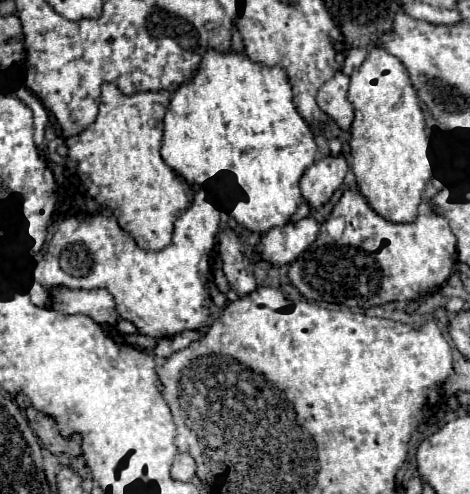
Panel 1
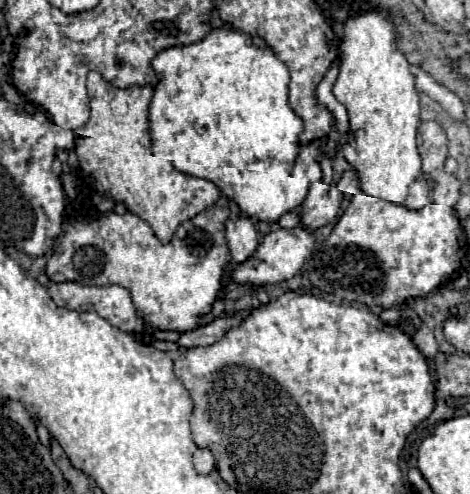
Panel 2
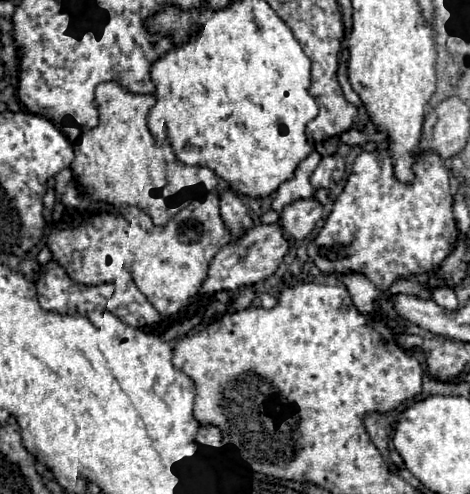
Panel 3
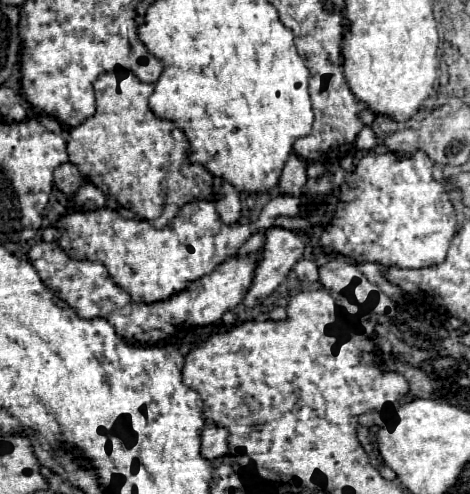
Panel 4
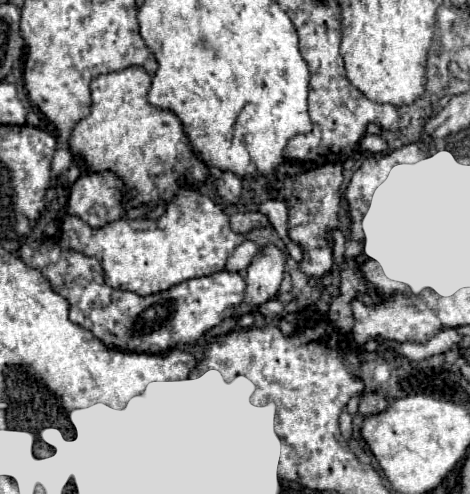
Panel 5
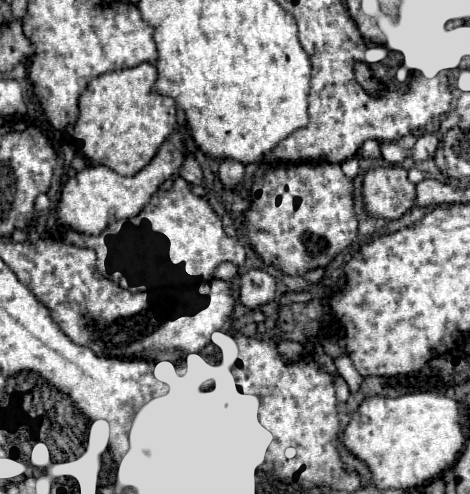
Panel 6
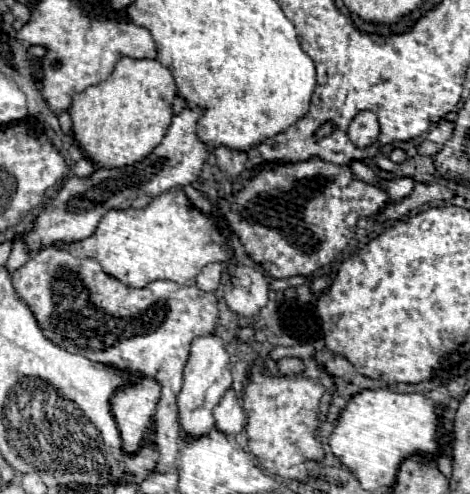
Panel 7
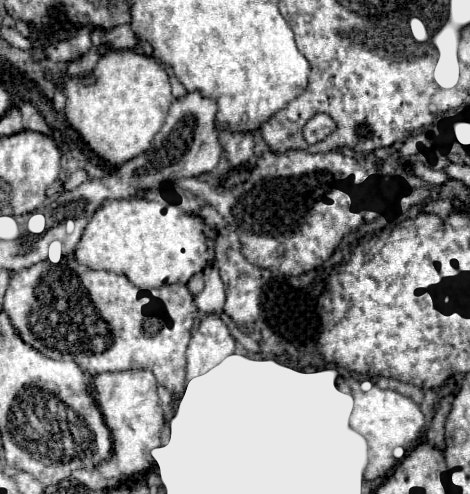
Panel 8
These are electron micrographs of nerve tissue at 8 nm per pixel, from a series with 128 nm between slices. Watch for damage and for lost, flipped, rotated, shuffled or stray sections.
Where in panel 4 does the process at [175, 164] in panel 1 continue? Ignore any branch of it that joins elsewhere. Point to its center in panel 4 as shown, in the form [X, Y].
[231, 79]

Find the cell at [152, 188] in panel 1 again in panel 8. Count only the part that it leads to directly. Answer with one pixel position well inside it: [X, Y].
[119, 117]

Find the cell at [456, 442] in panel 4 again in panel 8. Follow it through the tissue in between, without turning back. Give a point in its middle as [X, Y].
[366, 428]

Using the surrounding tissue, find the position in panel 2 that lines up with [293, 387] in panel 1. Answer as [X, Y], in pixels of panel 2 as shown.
[303, 389]

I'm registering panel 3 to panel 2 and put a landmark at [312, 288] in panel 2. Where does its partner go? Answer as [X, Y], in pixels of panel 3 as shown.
[305, 277]

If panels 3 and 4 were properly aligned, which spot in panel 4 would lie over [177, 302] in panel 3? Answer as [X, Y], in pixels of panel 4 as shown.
[174, 311]

